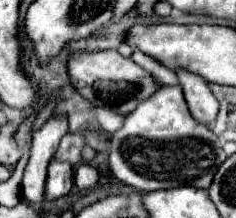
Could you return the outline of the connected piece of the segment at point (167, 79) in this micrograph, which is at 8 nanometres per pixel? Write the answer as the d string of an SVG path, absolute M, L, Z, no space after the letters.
M135 48L135 52L133 52L133 62L137 62L139 66L143 66L145 70L149 70L151 74L153 74L153 78L159 82L159 84L163 84L163 86L171 86L171 84L177 84L177 74L173 72L173 70L169 70L167 66L163 66L161 62L157 62L155 58L151 58L151 56L147 56L147 54L143 54L141 50L137 50Z

